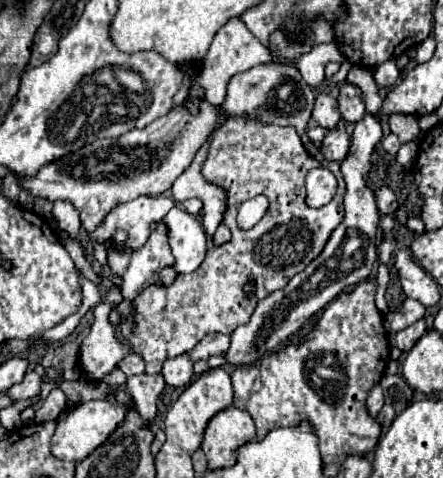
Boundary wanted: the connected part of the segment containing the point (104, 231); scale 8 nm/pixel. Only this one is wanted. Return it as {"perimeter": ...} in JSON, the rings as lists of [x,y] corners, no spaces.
{"perimeter":[[[164,195],[138,197],[134,201],[120,203],[94,231],[94,239],[106,245],[116,229],[124,229],[130,235],[130,251],[134,251],[134,247],[142,247],[146,243],[150,235],[150,223],[160,223],[174,205],[176,203]]]}

